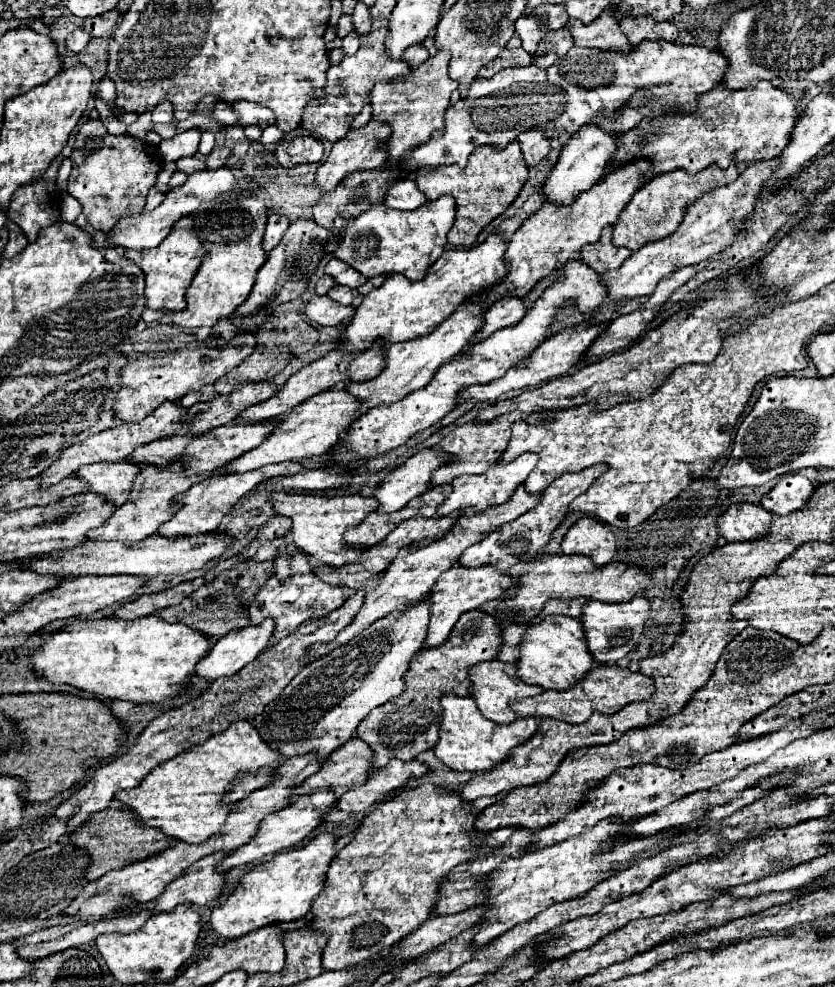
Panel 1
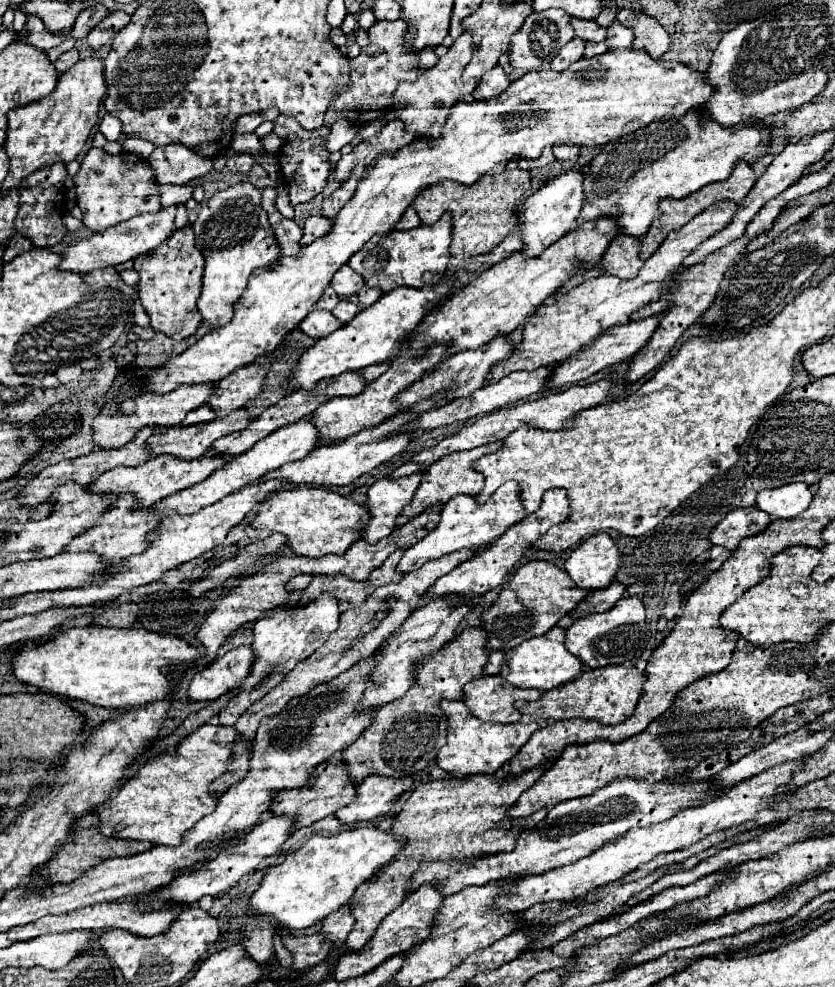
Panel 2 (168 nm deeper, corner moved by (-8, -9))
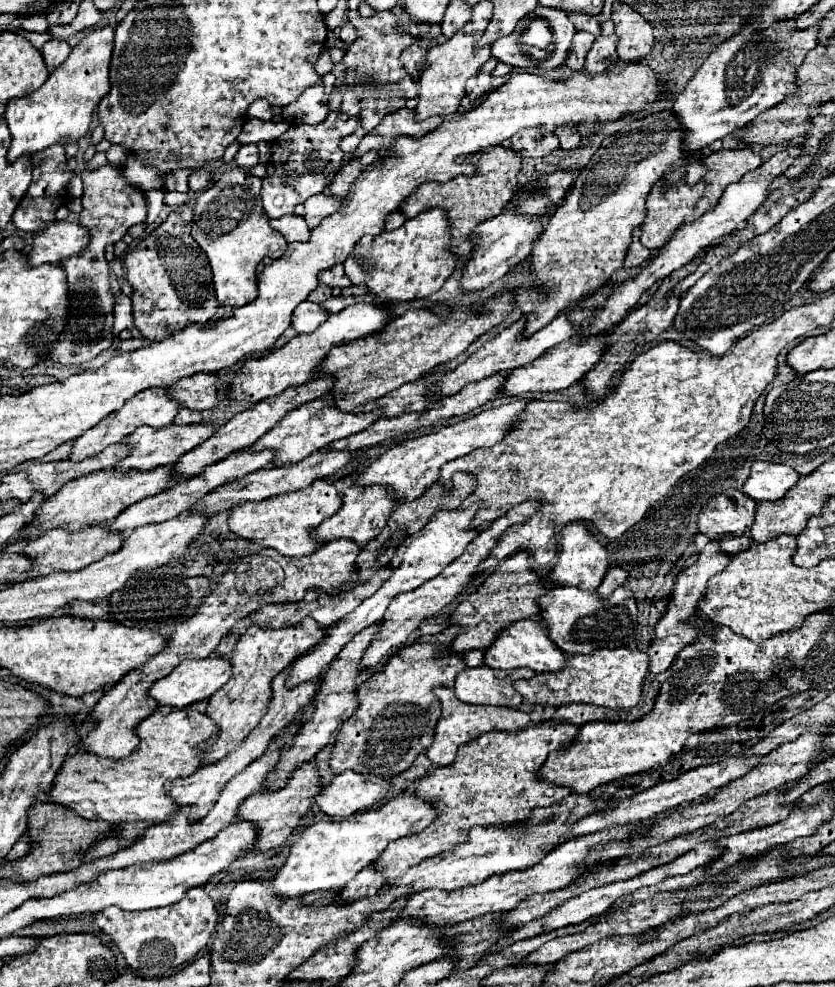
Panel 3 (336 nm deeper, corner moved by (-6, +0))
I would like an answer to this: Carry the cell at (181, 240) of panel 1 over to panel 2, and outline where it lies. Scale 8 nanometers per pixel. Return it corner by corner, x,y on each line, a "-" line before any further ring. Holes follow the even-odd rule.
192,227
176,229
168,243
162,243
152,255
140,255
134,259
134,269
140,273
138,297
150,317
150,325
156,331
166,333
172,339
186,339
196,333
202,317
196,309
196,299
200,297
204,255
194,245

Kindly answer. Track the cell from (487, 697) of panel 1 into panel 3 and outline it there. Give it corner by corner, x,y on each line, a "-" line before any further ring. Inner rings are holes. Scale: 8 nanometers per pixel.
488,666
466,668
458,674
454,694
466,704
496,704
516,708
522,702
520,692
514,690
514,680
532,678
536,672
530,668
492,670

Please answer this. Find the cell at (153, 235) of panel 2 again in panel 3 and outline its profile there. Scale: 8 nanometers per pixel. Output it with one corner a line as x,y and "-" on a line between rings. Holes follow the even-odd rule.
52,222
44,230
36,232
32,246
26,250
28,266
58,264
70,254
78,254
90,242
90,234
78,226
78,222

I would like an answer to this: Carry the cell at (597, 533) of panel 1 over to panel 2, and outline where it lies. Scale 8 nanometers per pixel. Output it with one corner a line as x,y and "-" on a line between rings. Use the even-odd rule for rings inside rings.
608,533
584,539
566,559
564,569
580,589
604,589
618,573
620,551

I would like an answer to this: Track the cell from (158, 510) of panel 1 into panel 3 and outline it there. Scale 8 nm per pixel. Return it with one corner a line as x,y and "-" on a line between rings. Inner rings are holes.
90,526
88,530
80,532
66,532
62,528
48,530
36,540
30,540
22,550
22,554
32,560
32,568
26,574
26,578
38,578
42,574
50,574
56,570
82,570
88,564
98,562
98,558
104,558
106,554
118,550
120,544
122,544
122,534
112,534
108,532
106,526

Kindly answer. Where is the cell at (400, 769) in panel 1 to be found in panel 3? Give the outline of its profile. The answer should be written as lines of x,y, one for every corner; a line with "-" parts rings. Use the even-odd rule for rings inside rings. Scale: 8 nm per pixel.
346,770
334,776
326,788
322,788
322,792
316,796
316,804
326,816
340,820
378,804
386,796
388,788
388,780
384,778

